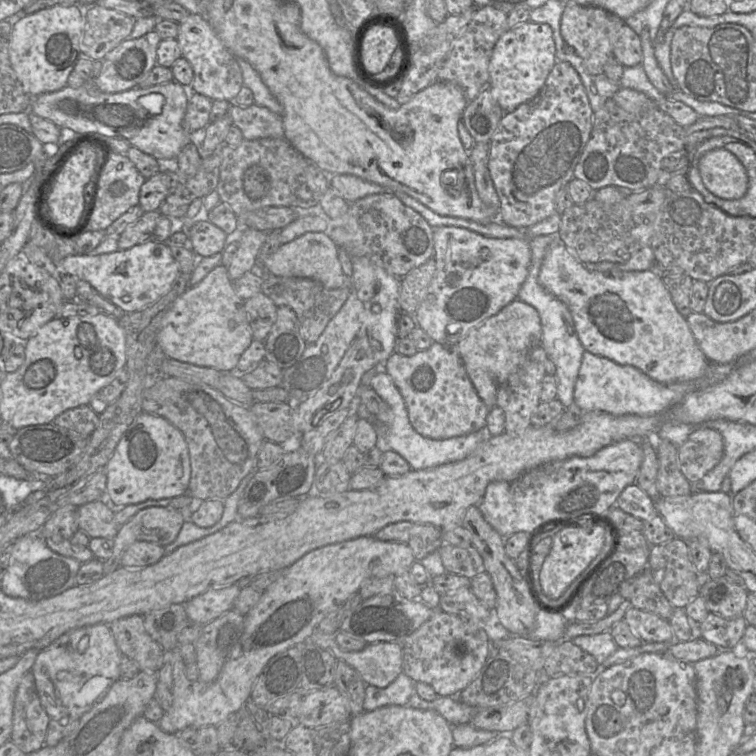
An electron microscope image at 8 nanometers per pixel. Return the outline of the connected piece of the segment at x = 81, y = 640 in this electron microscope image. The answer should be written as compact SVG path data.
M105 623L69 630L41 649L31 672L41 704L50 719L79 720L120 679L122 656L108 624Z

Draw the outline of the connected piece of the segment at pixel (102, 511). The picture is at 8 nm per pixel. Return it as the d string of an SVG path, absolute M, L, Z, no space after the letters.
M94 501L77 508L77 520L80 530L90 538L114 539L120 526L114 519L115 511L101 501Z

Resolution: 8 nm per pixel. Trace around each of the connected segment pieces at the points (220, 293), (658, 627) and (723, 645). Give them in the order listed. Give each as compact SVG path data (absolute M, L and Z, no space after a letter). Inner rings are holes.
M218 265L213 268L198 284L189 286L164 315L156 335L156 344L168 358L214 368L218 371L235 371L239 358L253 341L247 312L242 300L235 292L228 275L228 267Z
M631 607L625 613L624 621L643 642L672 643L675 641L669 621L653 613Z
M709 613L699 624L700 638L719 647L722 651L730 651L741 642L747 625L744 617L726 619Z

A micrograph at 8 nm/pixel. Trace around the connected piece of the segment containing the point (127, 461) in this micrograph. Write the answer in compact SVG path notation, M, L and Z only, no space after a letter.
M142 412L128 427L104 469L107 493L116 508L187 494L191 477L188 445L165 418Z

